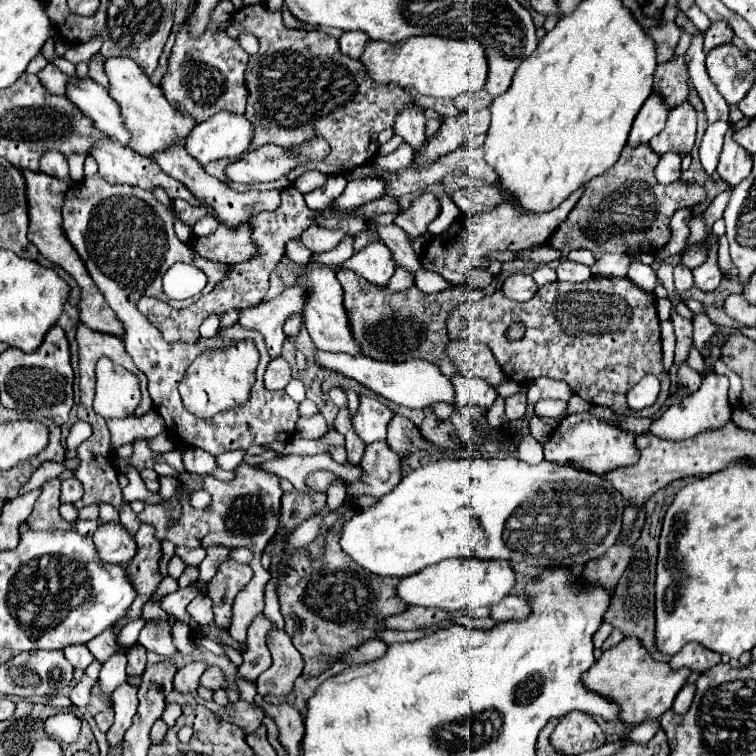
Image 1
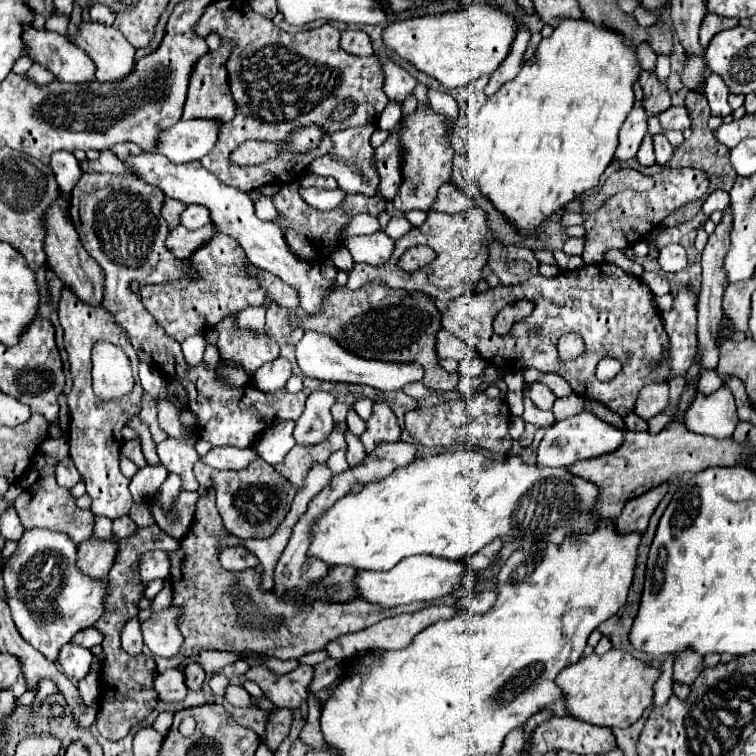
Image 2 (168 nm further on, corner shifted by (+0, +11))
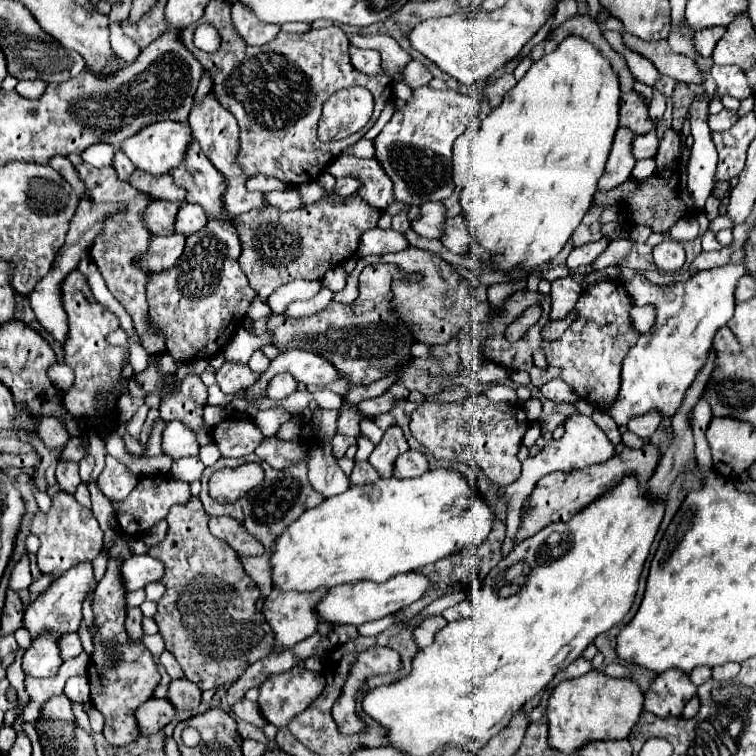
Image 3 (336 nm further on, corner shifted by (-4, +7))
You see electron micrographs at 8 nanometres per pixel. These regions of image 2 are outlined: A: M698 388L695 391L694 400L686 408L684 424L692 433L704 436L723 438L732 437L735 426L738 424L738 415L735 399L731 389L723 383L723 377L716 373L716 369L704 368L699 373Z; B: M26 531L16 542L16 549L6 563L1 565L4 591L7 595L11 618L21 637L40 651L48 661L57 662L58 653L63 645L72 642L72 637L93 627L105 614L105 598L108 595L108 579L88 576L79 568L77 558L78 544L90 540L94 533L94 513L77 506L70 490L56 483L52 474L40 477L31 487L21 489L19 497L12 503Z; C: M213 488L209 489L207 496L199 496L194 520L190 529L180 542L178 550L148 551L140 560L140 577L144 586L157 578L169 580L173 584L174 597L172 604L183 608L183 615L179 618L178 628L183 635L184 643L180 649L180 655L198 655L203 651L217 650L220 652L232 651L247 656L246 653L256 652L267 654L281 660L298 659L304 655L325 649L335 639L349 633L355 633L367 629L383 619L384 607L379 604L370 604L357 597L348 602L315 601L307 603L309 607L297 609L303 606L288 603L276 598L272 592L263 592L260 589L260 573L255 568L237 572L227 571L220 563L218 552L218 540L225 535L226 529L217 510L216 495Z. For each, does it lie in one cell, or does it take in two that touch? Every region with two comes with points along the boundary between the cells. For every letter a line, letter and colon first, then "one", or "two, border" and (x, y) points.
A: two, border (722, 382), (713, 392), (705, 393), (697, 389)
B: two, border (25, 529), (41, 527), (62, 531), (77, 544)
C: two, border (168, 551), (167, 556), (170, 562), (169, 580)

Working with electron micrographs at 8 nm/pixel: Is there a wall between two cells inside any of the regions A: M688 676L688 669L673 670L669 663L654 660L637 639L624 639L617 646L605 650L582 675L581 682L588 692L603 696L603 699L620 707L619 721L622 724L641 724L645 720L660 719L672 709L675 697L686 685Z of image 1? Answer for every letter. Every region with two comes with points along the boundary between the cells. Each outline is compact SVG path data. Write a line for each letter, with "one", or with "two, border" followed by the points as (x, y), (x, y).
A: one

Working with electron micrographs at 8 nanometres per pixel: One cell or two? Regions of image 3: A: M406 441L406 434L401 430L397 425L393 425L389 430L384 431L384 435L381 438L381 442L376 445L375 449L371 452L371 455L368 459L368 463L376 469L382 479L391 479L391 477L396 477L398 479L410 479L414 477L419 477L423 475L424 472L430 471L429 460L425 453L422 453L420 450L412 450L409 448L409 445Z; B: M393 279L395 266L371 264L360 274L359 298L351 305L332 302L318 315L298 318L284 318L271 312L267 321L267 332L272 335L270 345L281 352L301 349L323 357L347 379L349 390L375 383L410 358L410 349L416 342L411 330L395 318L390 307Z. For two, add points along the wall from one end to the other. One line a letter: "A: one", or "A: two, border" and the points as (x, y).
A: two, border (409, 449), (394, 461), (394, 475)
B: one

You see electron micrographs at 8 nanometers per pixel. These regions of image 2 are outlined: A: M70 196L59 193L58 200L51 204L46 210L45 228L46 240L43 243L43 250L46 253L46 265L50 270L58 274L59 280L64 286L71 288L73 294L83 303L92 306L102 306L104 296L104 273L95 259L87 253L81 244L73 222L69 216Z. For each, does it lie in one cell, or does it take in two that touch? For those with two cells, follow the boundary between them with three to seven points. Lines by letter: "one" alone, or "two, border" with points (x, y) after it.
A: one

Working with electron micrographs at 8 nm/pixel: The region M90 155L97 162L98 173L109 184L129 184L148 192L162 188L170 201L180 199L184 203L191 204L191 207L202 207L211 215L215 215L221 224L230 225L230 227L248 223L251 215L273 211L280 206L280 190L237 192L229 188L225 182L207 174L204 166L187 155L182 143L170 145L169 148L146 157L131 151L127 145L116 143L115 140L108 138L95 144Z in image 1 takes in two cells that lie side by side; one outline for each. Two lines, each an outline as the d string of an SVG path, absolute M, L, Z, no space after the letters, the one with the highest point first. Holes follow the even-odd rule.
M110 138L102 139L95 144L90 155L97 162L98 173L109 184L129 184L130 186L142 188L142 190L148 190L148 192L162 188L167 193L170 201L180 199L184 203L191 204L191 207L202 207L208 212L211 211L210 205L207 205L206 201L191 193L190 189L187 189L182 182L178 182L172 176L165 174L163 169L159 168L158 164L152 158L136 154L127 145L116 143L115 140Z
M182 143L170 145L169 148L152 154L150 158L158 164L159 168L163 169L165 174L172 176L178 182L182 182L187 189L190 189L191 193L206 201L207 205L210 205L210 214L215 215L221 224L237 227L241 223L248 223L248 218L251 215L263 211L273 211L280 206L280 190L237 192L235 189L229 188L225 182L216 180L214 176L207 174L204 171L204 166L196 163L195 159L187 155Z

